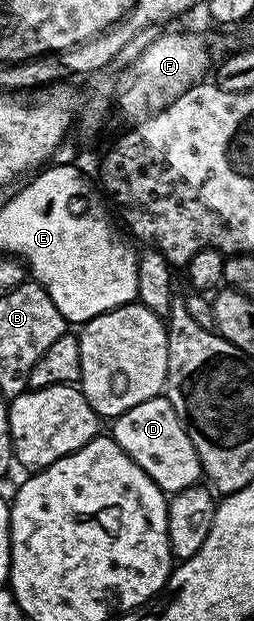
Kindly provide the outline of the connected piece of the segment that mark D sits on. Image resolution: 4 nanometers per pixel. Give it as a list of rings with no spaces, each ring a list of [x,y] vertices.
[[[167,397],[141,400],[137,408],[129,408],[129,412],[114,419],[110,426],[110,437],[159,485],[160,490],[172,495],[190,486],[200,485],[203,465],[197,456],[197,448],[193,448],[189,432],[185,432]]]

